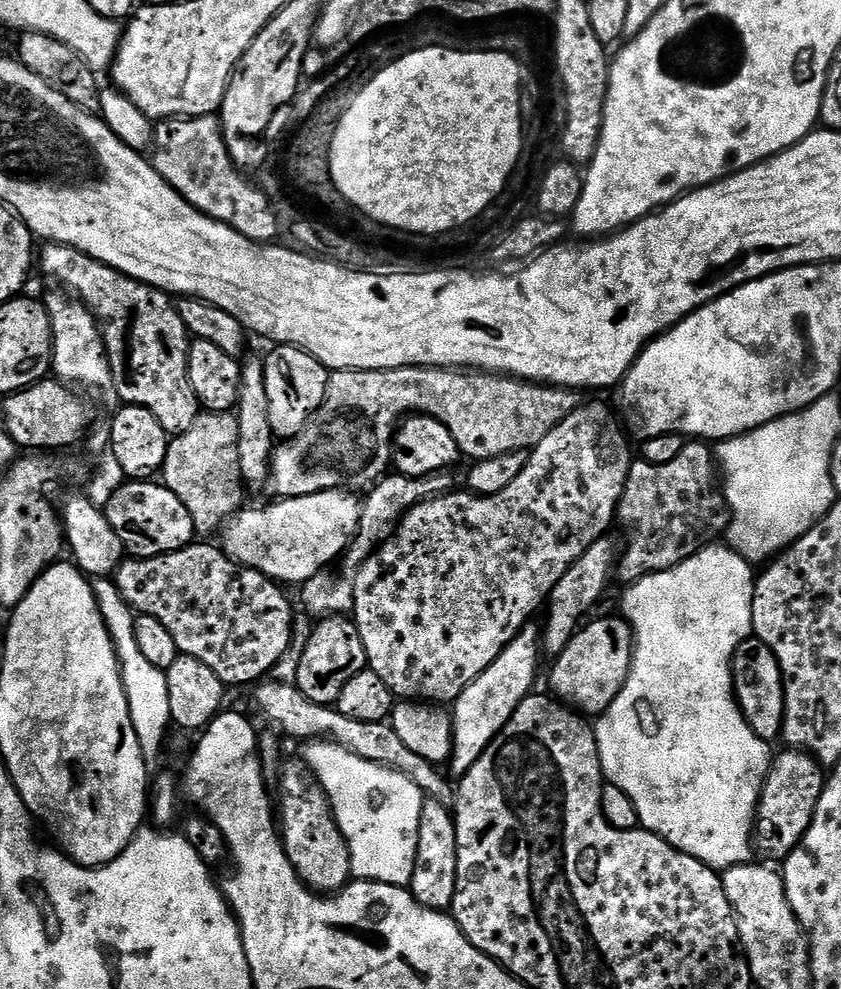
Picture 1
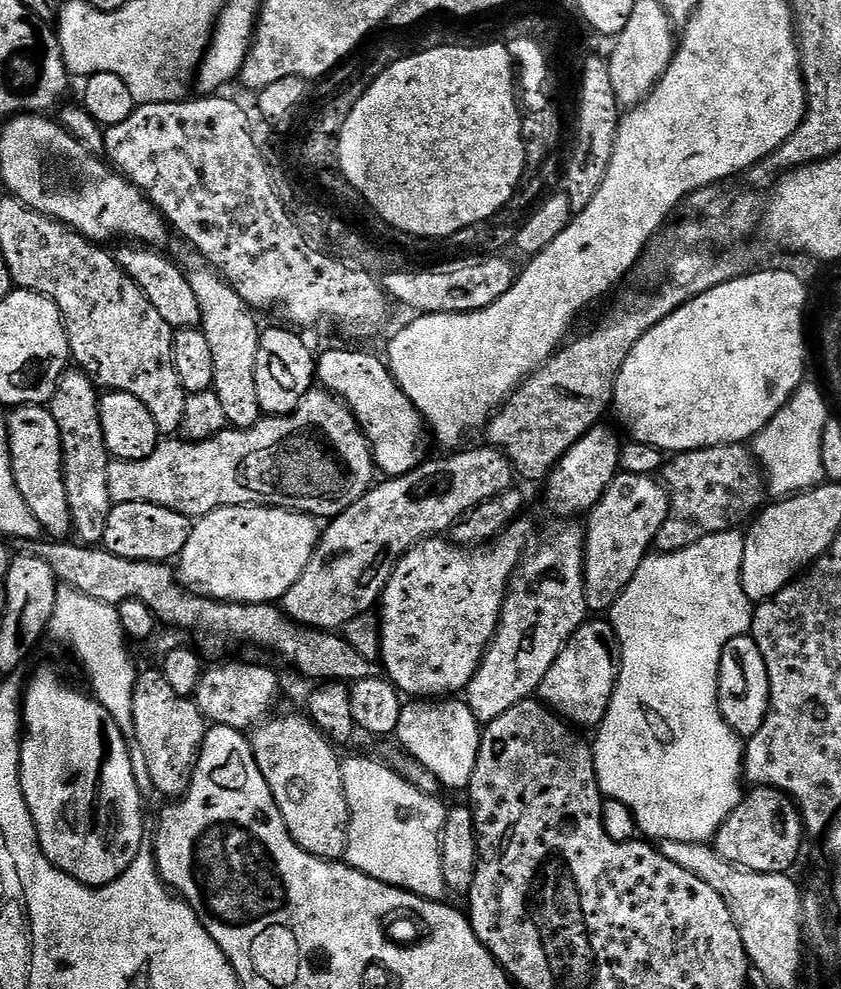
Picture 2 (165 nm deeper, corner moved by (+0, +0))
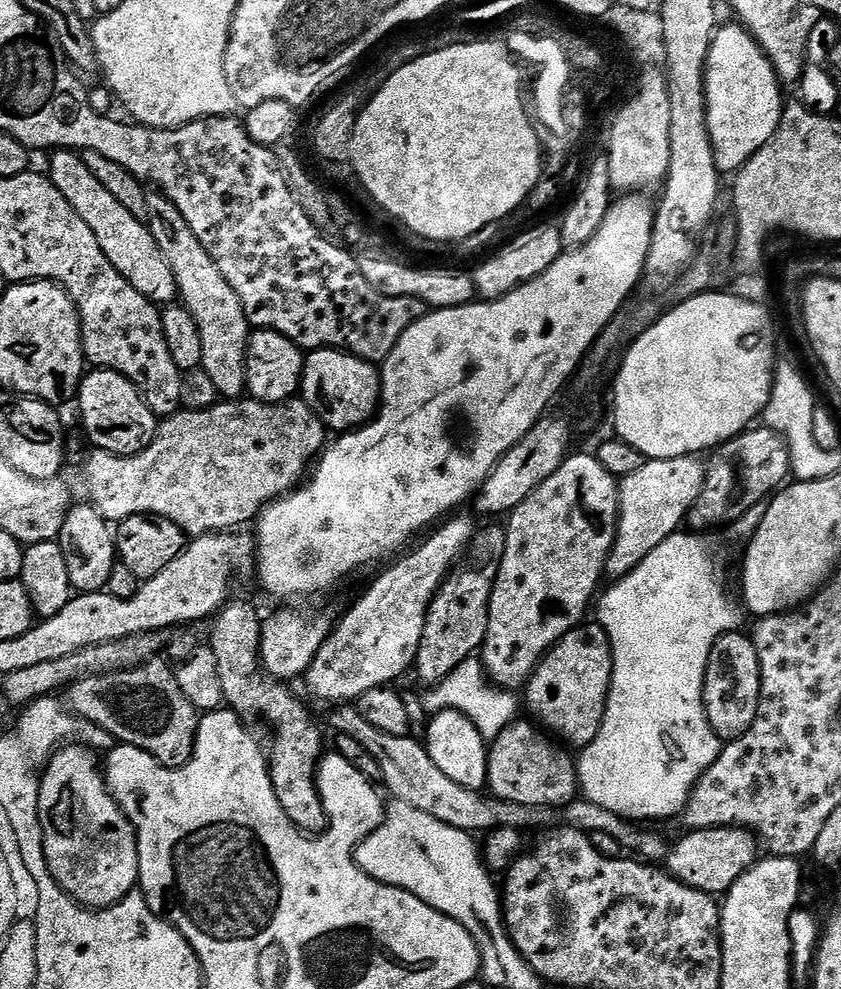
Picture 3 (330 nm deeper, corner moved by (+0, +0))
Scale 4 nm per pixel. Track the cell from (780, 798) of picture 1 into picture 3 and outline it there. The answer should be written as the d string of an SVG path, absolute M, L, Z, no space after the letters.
M697 828L683 834L685 836L677 844L671 845L666 871L694 890L723 894L758 859L757 837L746 828Z

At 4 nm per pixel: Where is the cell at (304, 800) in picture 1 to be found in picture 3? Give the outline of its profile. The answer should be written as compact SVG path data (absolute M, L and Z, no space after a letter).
M229 599L228 603L216 613L212 624L212 640L210 647L214 650L214 658L218 662L218 678L222 682L224 691L224 704L231 711L238 713L241 718L248 716L261 716L268 724L276 727L276 741L270 748L268 760L268 772L272 775L274 794L278 794L278 802L282 802L282 810L294 822L294 826L305 834L319 834L328 827L330 821L324 803L320 797L320 785L318 783L318 765L325 755L324 732L320 724L312 720L308 708L291 692L285 681L277 680L275 676L269 676L260 663L260 625L261 613L256 613L256 608L248 600Z

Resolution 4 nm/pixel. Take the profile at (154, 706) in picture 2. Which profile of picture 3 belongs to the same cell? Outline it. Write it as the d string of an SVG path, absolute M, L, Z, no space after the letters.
M153 658L136 668L88 676L67 689L66 704L89 725L97 724L116 742L132 744L167 768L180 768L194 754L200 716L196 707L182 694L173 665L164 658Z

